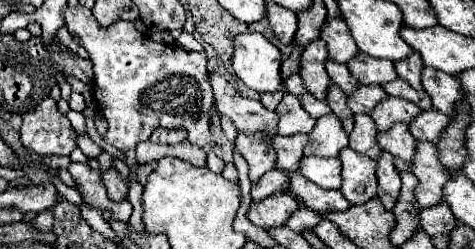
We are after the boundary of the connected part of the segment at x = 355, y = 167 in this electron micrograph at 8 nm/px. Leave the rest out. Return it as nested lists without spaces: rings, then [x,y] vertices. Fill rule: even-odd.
[[[345,149],[339,155],[343,163],[341,193],[349,203],[365,203],[377,195],[377,163],[353,149]]]

